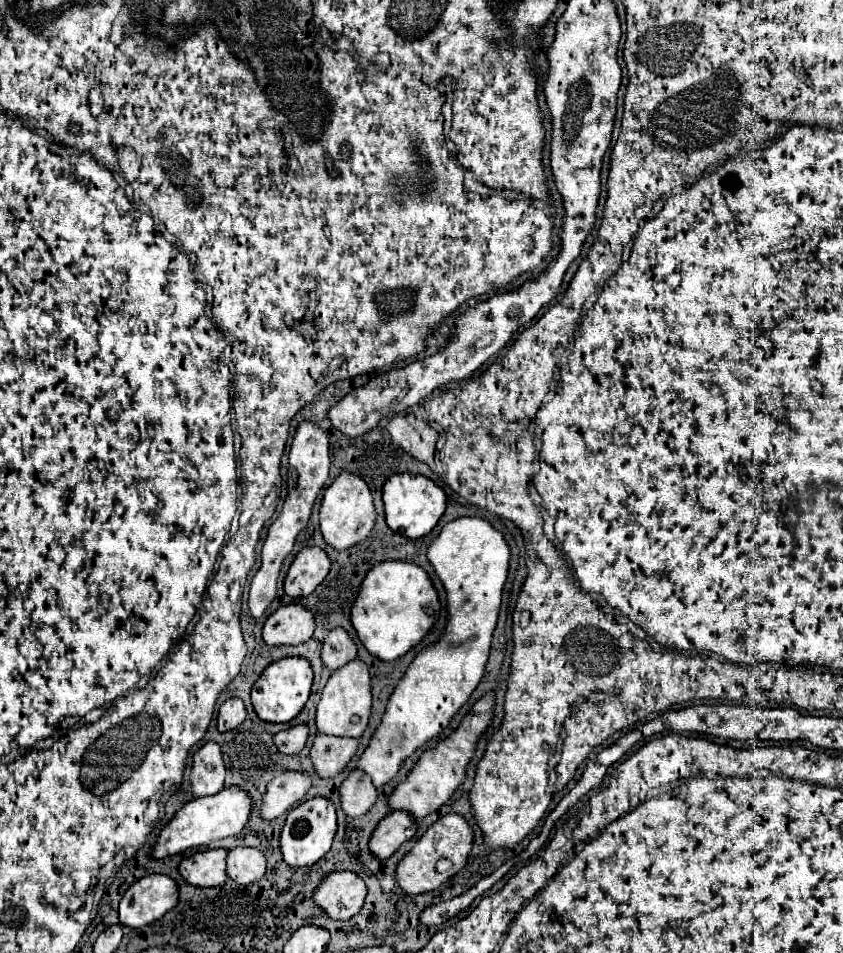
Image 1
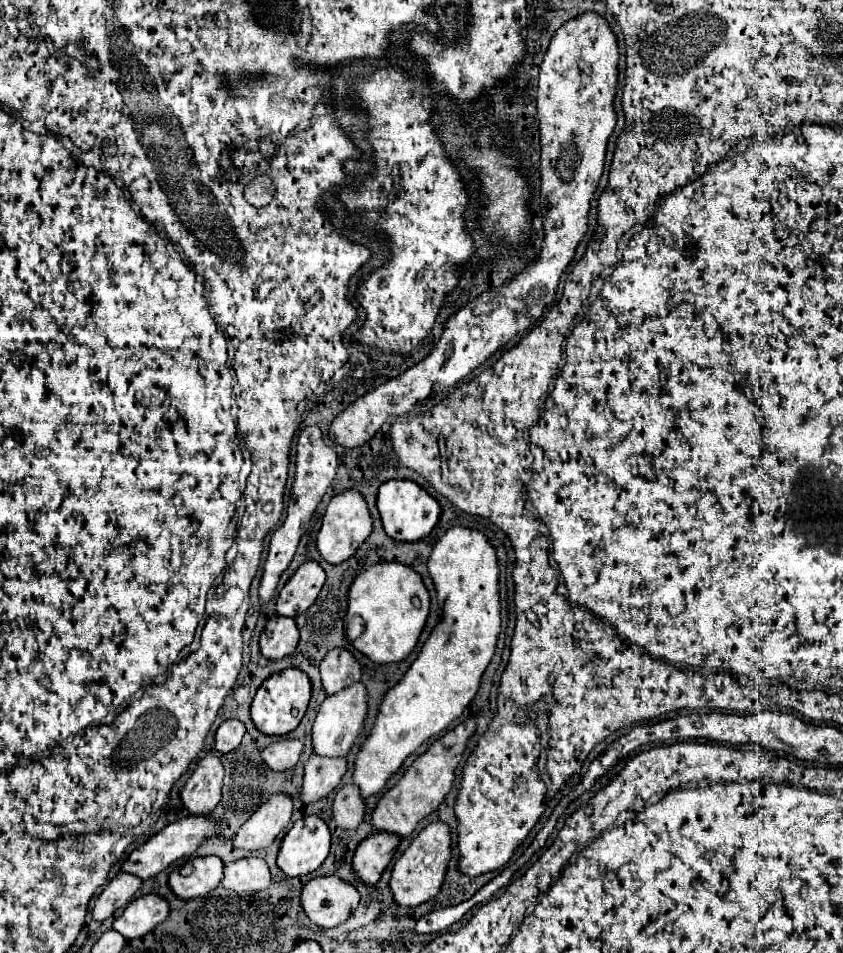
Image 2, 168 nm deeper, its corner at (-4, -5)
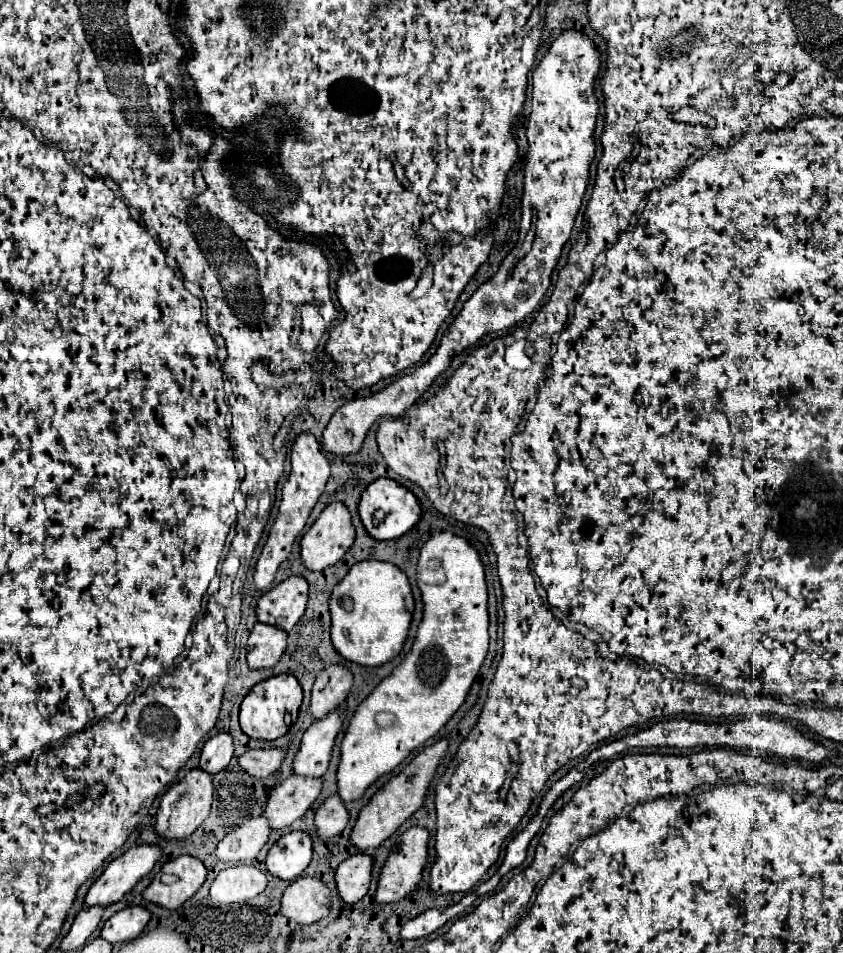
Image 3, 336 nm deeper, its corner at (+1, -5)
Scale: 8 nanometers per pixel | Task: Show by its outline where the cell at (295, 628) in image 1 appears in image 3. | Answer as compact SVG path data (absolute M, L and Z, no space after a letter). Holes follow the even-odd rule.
M256 623L250 637L248 637L248 665L250 669L266 669L280 661L282 653L286 651L288 633L284 629L276 629L272 625Z

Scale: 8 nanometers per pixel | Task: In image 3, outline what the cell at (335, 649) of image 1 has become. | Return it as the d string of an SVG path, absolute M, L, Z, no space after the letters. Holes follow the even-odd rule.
M328 665L316 677L310 699L310 713L314 719L322 719L336 705L340 705L352 687L352 673L344 665Z

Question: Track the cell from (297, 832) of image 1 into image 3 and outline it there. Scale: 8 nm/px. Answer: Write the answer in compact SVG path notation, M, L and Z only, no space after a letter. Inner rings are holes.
M290 831L272 845L266 857L266 867L274 877L292 881L310 865L312 853L314 847L310 833Z

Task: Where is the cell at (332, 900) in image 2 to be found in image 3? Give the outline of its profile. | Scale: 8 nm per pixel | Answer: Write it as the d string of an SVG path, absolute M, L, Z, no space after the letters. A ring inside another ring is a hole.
M298 877L284 891L282 915L300 923L312 925L330 913L330 889L314 877Z

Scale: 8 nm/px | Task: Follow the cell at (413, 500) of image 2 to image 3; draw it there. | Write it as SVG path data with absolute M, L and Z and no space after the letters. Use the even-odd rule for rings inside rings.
M386 477L376 479L374 483L366 487L366 491L362 493L358 511L360 511L366 531L374 539L398 539L406 535L410 529L414 529L416 523L422 519L422 507L416 495L410 489L398 485L394 479L386 479Z

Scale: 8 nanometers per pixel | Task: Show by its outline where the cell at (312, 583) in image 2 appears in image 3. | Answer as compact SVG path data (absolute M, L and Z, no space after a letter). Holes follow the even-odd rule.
M292 575L274 589L266 591L256 607L258 621L290 631L304 615L308 601L308 581L300 575Z

